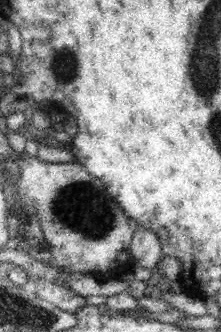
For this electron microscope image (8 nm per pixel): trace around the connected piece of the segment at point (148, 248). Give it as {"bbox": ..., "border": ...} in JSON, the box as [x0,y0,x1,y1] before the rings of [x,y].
{"bbox":[130,227,164,268],"border":[[[144,227],[133,234],[130,250],[134,264],[142,268],[155,268],[164,257],[160,237]]]}

